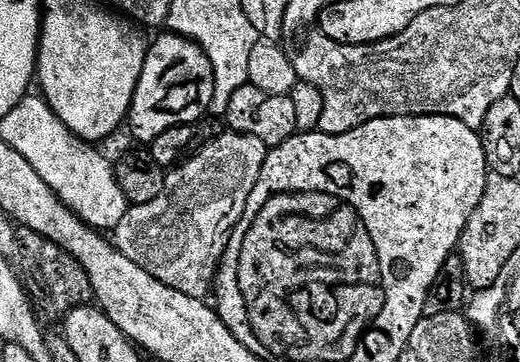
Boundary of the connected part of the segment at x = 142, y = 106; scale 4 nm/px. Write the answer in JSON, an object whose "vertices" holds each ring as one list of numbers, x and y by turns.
{"vertices":[[165,34,149,44,144,69,130,106,128,128,142,145,149,145,153,139,160,137,164,129,185,123,197,124,197,119,210,111,214,96,212,61,208,61,202,47,183,35]]}

